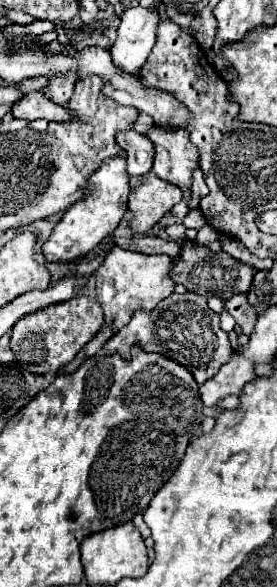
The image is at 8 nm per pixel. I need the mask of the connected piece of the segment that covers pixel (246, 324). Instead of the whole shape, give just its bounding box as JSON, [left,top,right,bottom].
[225,296,257,334]

